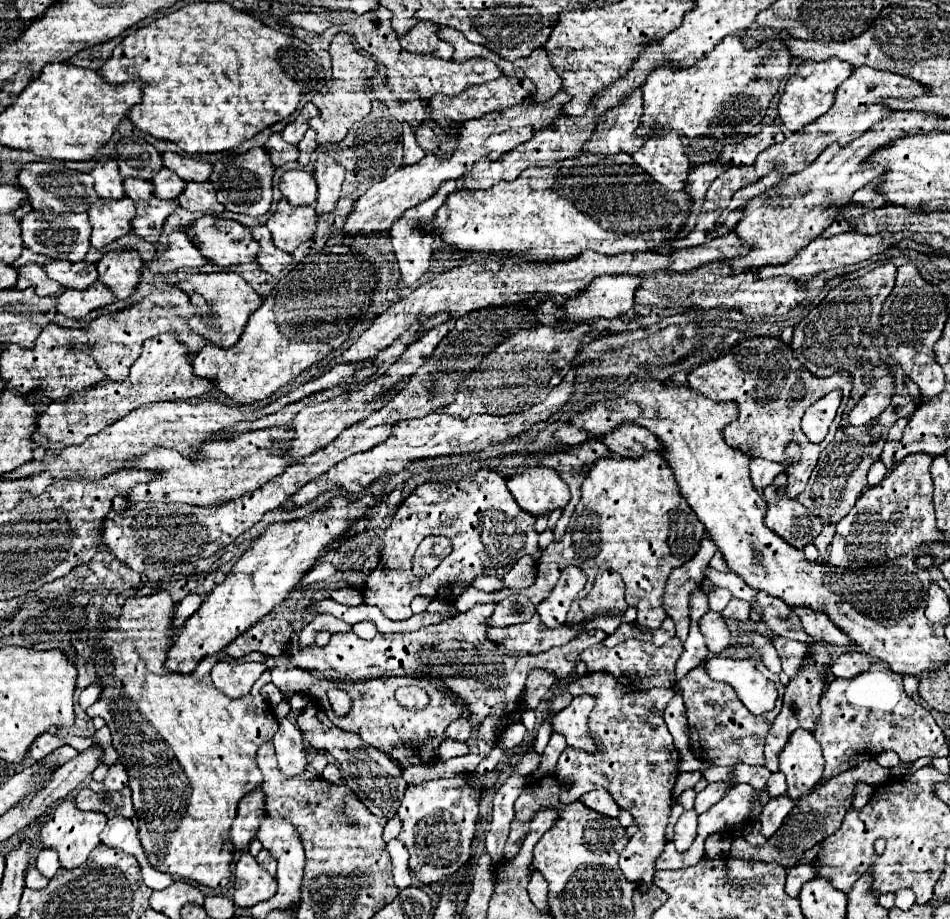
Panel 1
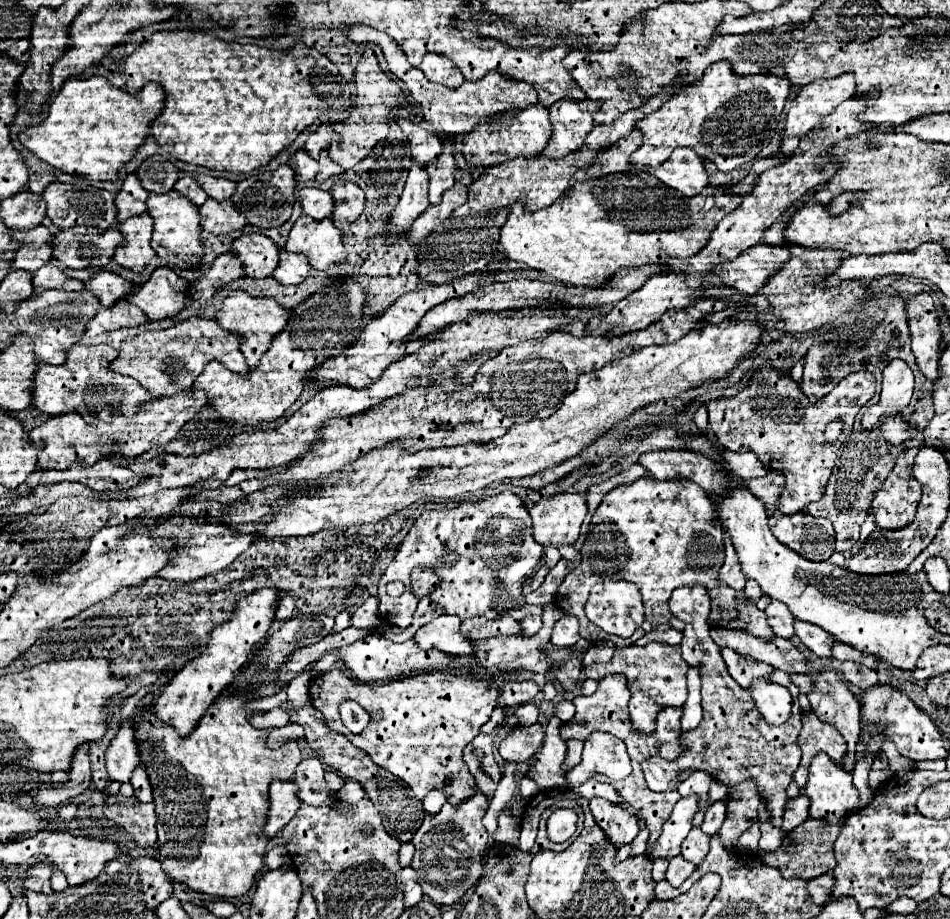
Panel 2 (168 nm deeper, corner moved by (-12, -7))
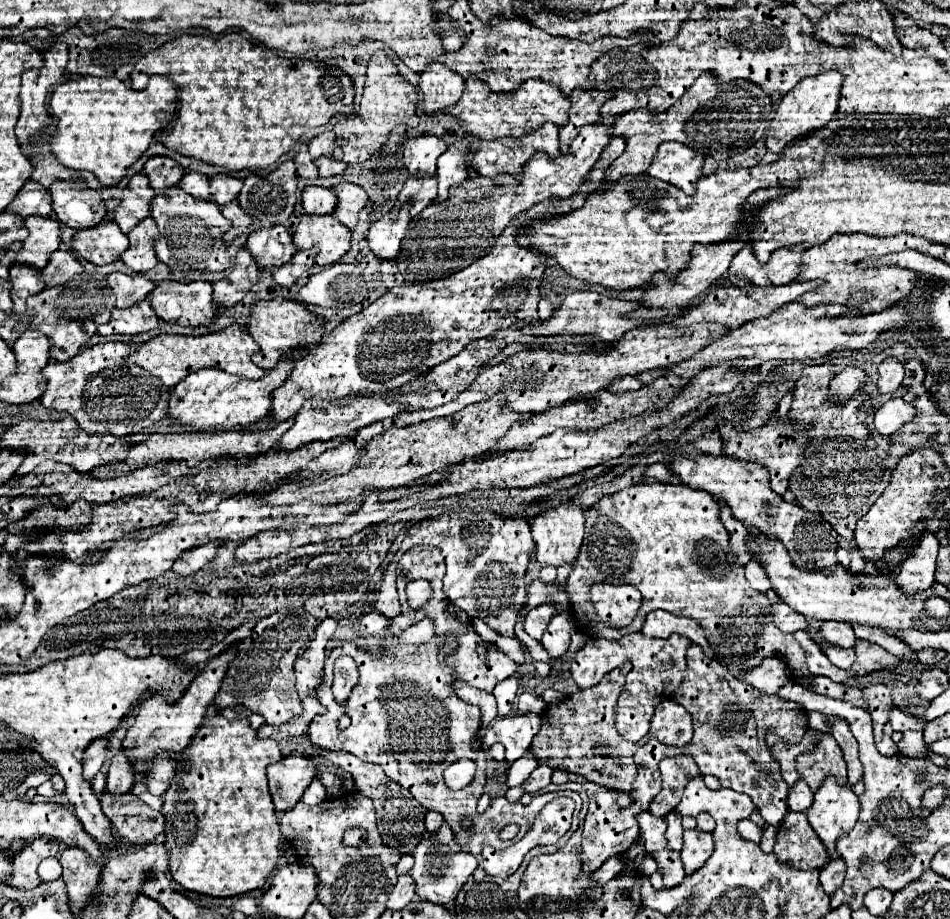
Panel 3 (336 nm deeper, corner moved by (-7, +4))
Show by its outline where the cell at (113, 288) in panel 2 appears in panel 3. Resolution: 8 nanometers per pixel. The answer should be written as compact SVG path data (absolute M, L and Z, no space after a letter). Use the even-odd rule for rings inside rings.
M109 273L105 277L107 285L111 287L115 295L115 307L131 307L147 297L147 293L155 287L153 281L141 277L141 275L127 275L127 273Z

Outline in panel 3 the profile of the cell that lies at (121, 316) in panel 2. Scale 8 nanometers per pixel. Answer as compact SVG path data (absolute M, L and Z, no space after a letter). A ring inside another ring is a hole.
M147 301L131 305L127 309L113 309L111 319L105 325L97 327L99 335L113 335L113 333L143 333L143 331L157 331L159 319Z

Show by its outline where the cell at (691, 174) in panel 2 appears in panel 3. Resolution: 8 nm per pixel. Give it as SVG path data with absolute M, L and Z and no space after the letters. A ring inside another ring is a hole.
M667 141L659 145L659 151L651 161L647 173L661 181L673 183L687 195L693 195L697 191L701 169L703 169L703 155L699 155L697 151L693 151L683 143Z

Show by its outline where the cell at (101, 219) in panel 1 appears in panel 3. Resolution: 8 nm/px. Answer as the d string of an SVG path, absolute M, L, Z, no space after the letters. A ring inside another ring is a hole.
M145 217L139 221L131 231L129 231L129 249L123 251L121 259L123 263L135 271L135 273L145 273L157 265L157 255L153 249L153 239L155 239L157 227L151 217Z

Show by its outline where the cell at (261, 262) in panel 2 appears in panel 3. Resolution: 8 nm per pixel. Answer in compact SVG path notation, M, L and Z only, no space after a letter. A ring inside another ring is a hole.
M283 225L249 233L245 249L255 257L261 269L273 269L283 263L289 263L291 255L295 255L291 233Z

